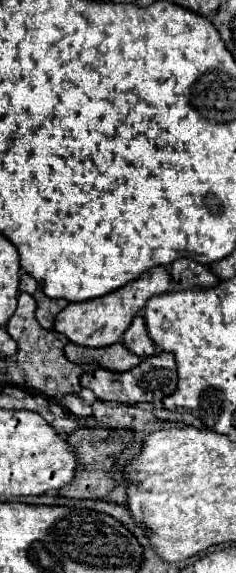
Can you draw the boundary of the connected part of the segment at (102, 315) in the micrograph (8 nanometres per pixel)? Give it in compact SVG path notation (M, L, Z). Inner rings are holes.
M151 268L139 280L133 280L127 286L123 286L111 294L105 294L105 296L93 298L93 300L85 300L85 302L69 304L55 318L55 324L53 324L55 332L65 334L69 338L69 342L73 342L77 346L103 348L103 346L117 344L117 342L121 342L123 332L131 324L133 316L137 316L137 312L147 304L147 300L153 296L159 296L159 294L165 294L169 286L171 286L171 278L167 276L167 270L165 268Z

